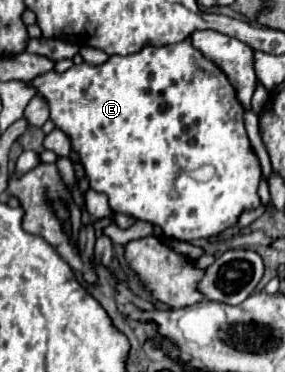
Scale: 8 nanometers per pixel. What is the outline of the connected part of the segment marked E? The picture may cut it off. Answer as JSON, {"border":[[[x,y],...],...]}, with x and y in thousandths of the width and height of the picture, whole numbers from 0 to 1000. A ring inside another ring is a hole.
{"border":[[[646,105],[618,121],[575,121],[575,126],[505,126],[484,142],[463,148],[393,148],[365,175],[323,180],[309,169],[281,169],[281,175],[253,175],[232,196],[204,202],[189,191],[126,207],[119,218],[105,218],[119,234],[133,234],[133,255],[154,261],[175,282],[175,304],[182,304],[182,325],[196,341],[211,341],[253,384],[253,401],[267,411],[281,411],[288,444],[302,444],[302,470],[316,481],[316,503],[330,513],[358,513],[379,540],[386,556],[400,567],[421,567],[435,578],[463,578],[491,594],[526,594],[533,605],[568,610],[568,621],[625,648],[681,648],[681,642],[716,642],[737,632],[765,632],[772,621],[814,610],[842,573],[856,562],[891,562],[912,551],[912,530],[905,530],[905,492],[912,492],[912,438],[905,422],[891,417],[891,401],[870,379],[863,347],[856,347],[856,293],[828,266],[828,245],[821,234],[800,223],[800,207],[744,169],[730,164],[695,132],[674,126],[667,105]]]}

